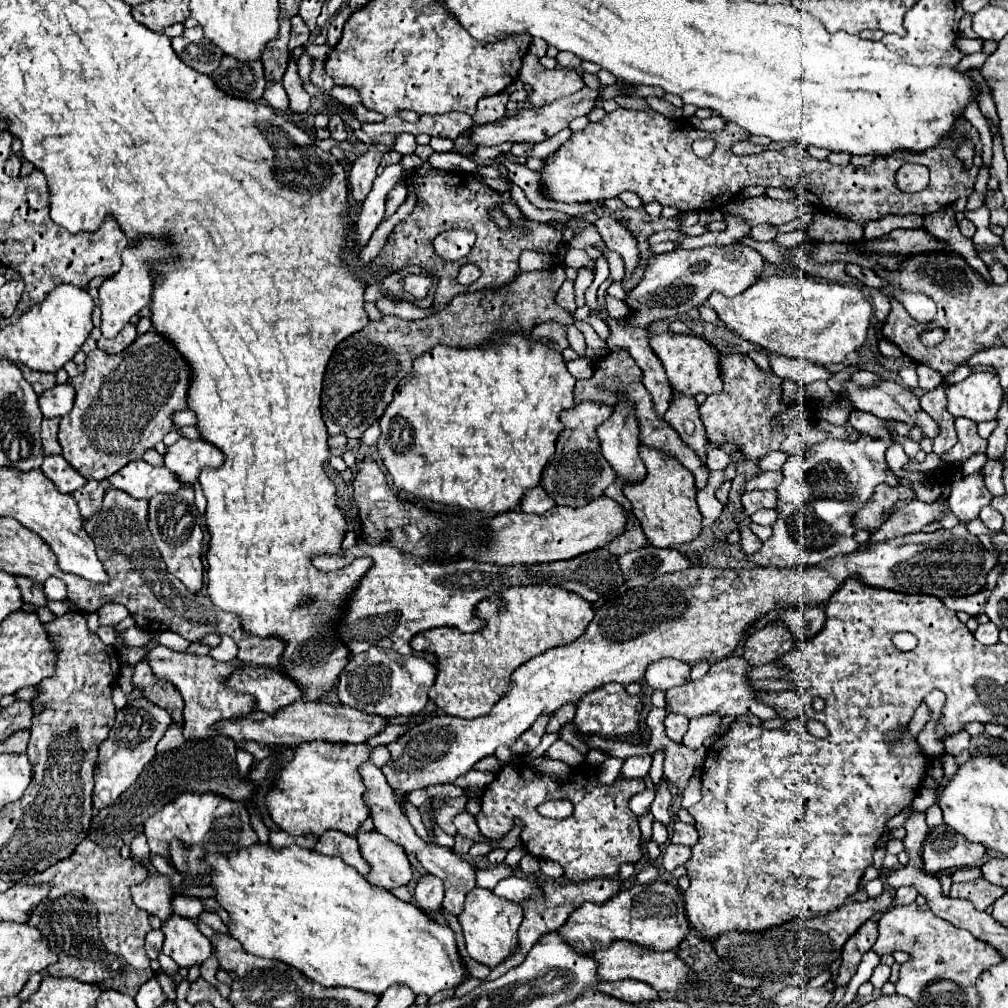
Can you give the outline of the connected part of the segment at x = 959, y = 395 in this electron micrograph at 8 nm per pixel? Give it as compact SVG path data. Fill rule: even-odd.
M994 370L974 372L966 380L952 384L946 390L950 414L964 416L974 422L994 420L1004 398L998 374Z

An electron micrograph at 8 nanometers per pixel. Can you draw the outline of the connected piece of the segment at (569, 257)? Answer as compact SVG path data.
M568 248L566 252L566 266L572 266L572 268L582 268L582 266L588 266L590 270L594 270L594 260L586 256L584 250L580 248Z

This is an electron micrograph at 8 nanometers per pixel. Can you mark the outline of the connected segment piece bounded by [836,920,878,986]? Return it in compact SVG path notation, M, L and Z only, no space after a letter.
M868 920L866 924L862 924L862 928L858 928L858 932L844 944L842 948L842 964L840 964L840 974L838 974L838 986L850 982L850 978L854 976L862 956L874 946L878 938L878 928L876 928L876 920Z

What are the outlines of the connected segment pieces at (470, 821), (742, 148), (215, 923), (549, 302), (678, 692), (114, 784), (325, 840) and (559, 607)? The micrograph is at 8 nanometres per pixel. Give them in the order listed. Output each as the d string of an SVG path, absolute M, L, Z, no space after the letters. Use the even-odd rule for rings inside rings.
M462 812L462 814L458 814L458 816L454 818L454 826L456 826L458 834L462 834L462 836L466 836L466 838L472 838L474 842L486 842L486 840L490 840L490 838L482 836L476 820L474 820L470 814L466 814L466 812Z
M742 140L742 142L736 142L736 144L732 146L732 152L738 154L738 156L758 154L758 152L762 152L762 150L764 150L764 146L760 146L760 144L752 144L750 140Z
M205 910L199 920L209 925L215 932L228 934L227 927L222 923L221 918L212 910Z
M562 264L522 272L518 280L500 290L486 288L472 294L458 294L444 310L430 318L406 322L396 316L384 316L378 322L370 322L364 330L348 336L334 350L324 376L322 418L328 426L328 434L360 438L364 430L384 414L386 406L392 402L398 382L410 372L412 362L438 344L450 348L474 348L492 340L496 332L530 334L534 326L544 322L574 324L574 316L554 300L564 278Z
M728 656L724 660L718 660L710 666L710 670L700 680L690 680L678 688L666 690L666 710L684 714L686 718L700 718L704 714L720 714L720 716L758 716L762 722L778 718L774 708L764 706L762 702L756 702L756 692L748 686L748 672L750 664L746 664L744 658Z
M136 698L130 702L130 706L116 712L116 724L110 730L108 738L102 742L98 750L98 764L94 768L94 808L102 810L118 800L130 784L138 778L142 768L154 758L156 744L164 736L166 728L172 724L170 714L164 708L158 708L156 704L150 704L146 698Z
M326 830L316 848L318 854L326 854L326 856L338 856L340 860L344 860L348 866L356 868L362 876L366 876L370 872L370 864L362 858L358 842L354 836L338 832L338 830Z
M542 584L508 588L506 592L502 592L502 598L508 604L508 610L504 614L498 614L494 600L486 600L486 604L478 606L488 622L482 632L464 634L458 632L458 628L446 626L420 632L412 640L414 650L438 654L440 668L436 674L436 684L430 688L430 700L434 700L436 706L450 716L486 716L492 706L506 694L510 676L516 668L554 646L574 642L578 636L584 634L586 626L594 618L594 608L590 602L558 586ZM420 638L424 648L420 648Z

